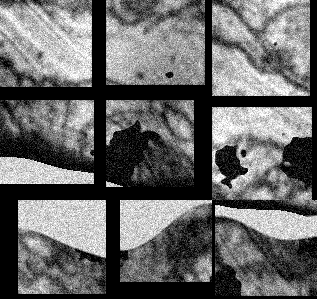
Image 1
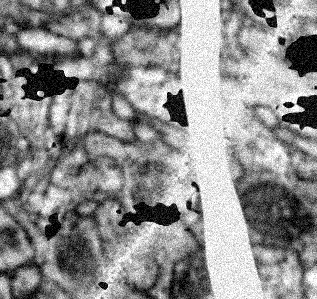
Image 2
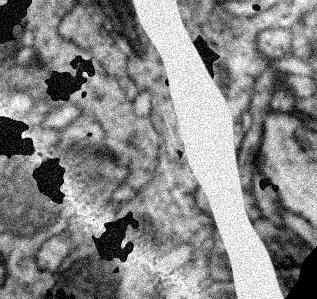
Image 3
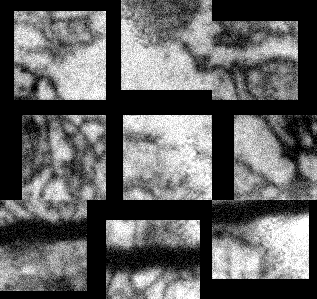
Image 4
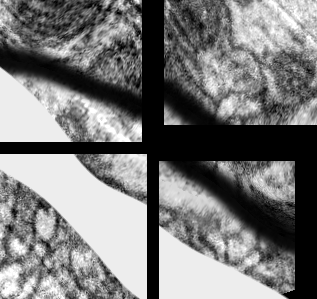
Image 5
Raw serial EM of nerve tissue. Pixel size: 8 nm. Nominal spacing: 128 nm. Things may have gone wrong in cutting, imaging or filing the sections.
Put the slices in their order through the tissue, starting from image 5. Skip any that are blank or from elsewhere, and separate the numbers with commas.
5, 3, 2, 1, 4

